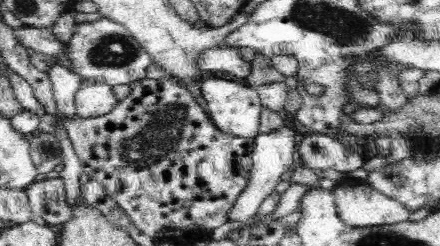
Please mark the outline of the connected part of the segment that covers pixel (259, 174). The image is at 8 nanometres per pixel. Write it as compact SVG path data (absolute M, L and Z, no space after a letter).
M281 125L269 133L259 133L254 137L253 151L251 154L251 169L248 184L235 200L233 207L228 211L227 222L237 221L245 223L247 219L251 219L259 207L261 201L269 194L275 192L275 187L281 183L292 170L293 151L295 151L295 128L293 126Z

